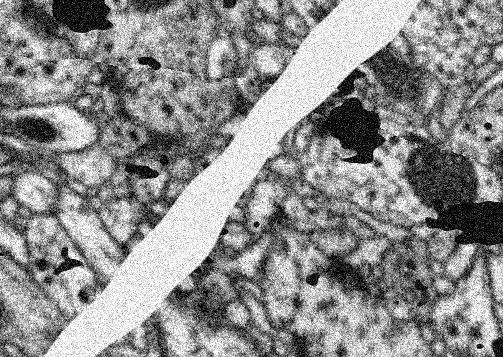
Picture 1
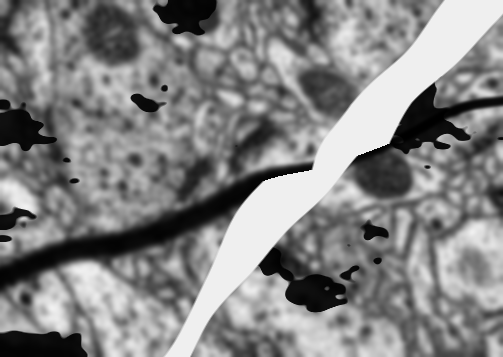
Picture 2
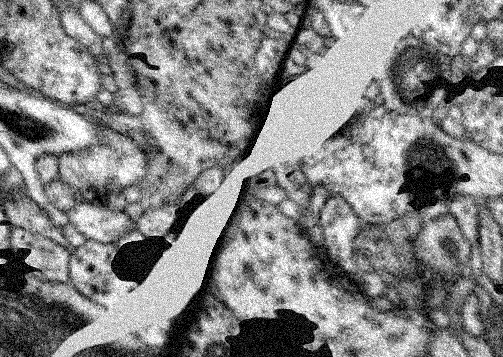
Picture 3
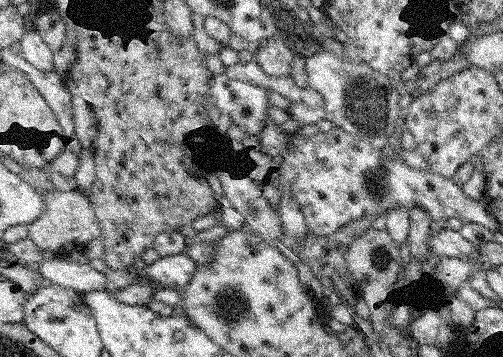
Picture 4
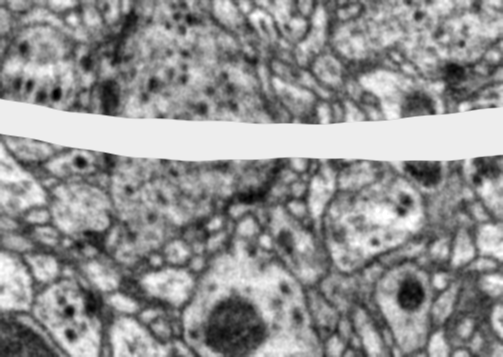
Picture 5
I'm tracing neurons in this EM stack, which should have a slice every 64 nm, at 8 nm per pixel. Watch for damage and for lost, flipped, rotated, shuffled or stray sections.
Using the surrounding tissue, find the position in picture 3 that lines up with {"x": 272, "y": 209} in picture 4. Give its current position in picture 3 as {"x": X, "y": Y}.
{"x": 319, "y": 200}

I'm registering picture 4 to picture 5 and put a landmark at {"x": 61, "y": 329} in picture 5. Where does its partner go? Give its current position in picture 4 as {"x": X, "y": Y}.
{"x": 59, "y": 338}

